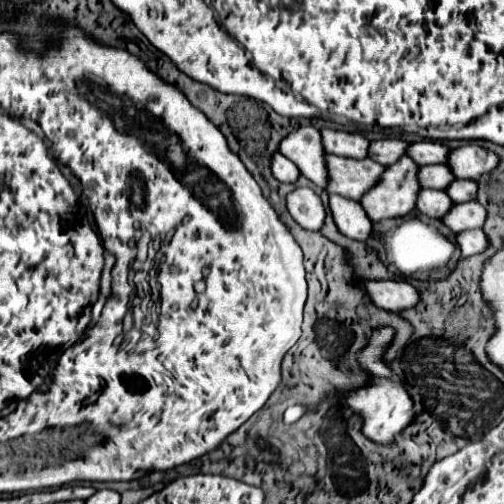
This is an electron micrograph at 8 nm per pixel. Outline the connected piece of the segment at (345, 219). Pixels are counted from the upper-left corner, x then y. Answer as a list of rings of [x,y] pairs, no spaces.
[[[329,195],[329,209],[333,213],[337,229],[357,241],[365,241],[373,231],[373,221],[365,213],[359,201],[351,201],[341,195]]]

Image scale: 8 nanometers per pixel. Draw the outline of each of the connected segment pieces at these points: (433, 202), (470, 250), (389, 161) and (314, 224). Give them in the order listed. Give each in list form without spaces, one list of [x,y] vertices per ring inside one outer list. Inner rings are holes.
[[[423,189],[421,199],[417,199],[417,209],[427,217],[435,219],[441,219],[445,213],[449,213],[451,207],[453,207],[451,197],[447,195],[447,191],[439,189]]]
[[[473,229],[473,231],[465,231],[457,235],[457,241],[461,245],[461,253],[463,257],[471,257],[471,255],[479,255],[485,249],[489,249],[489,237],[485,235],[483,229]]]
[[[381,139],[373,141],[369,147],[369,157],[375,159],[377,163],[383,163],[385,167],[397,163],[405,153],[411,143],[401,141],[401,139]]]
[[[297,187],[287,195],[287,209],[291,217],[309,231],[319,231],[325,221],[325,207],[313,189]]]

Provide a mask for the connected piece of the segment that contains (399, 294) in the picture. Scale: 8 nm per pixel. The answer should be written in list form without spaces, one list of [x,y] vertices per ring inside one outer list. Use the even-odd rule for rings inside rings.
[[[365,281],[365,287],[369,287],[369,295],[375,301],[375,305],[385,307],[387,311],[411,309],[421,301],[421,293],[407,281]]]

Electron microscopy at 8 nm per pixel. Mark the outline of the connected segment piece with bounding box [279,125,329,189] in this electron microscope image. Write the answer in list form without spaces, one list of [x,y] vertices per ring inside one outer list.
[[[313,125],[295,129],[281,141],[279,151],[289,157],[307,179],[311,179],[321,189],[327,189],[329,171],[325,165],[325,149],[319,129]]]

